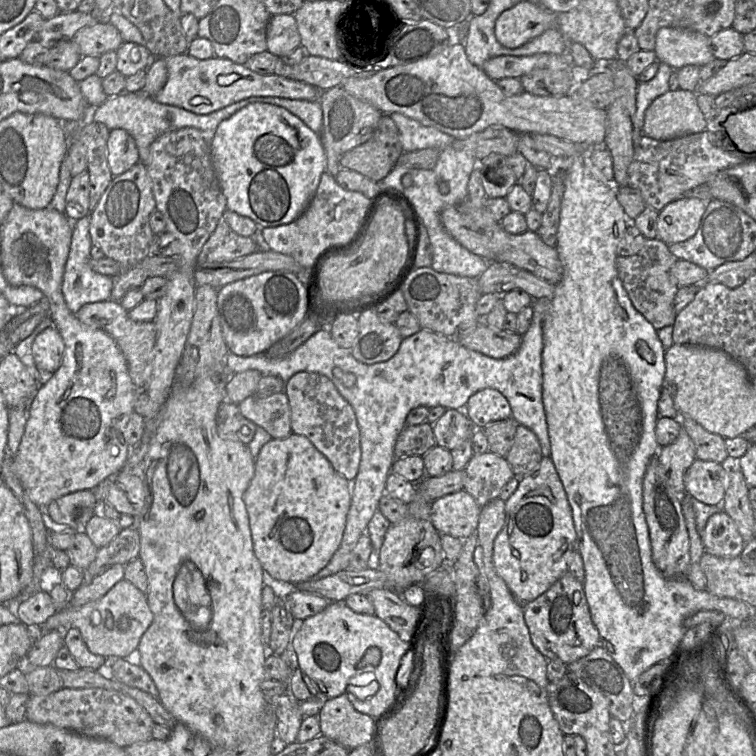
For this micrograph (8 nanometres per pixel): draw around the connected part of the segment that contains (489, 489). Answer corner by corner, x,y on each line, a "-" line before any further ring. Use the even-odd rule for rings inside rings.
491,451
473,455
464,469
464,490
467,491
480,507
499,498
502,488
515,475
505,457

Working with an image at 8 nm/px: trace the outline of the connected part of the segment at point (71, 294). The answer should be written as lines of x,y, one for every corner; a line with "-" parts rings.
91,213
82,219
72,222
72,237
68,258
65,264
62,293
68,308
76,314
82,306
89,303
102,302
111,299
114,278
93,271
89,261
92,247
89,232

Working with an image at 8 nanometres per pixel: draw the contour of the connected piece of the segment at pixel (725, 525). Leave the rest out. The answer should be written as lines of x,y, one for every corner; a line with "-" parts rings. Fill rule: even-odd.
723,510
709,517
701,539
704,551
720,558
740,556
746,544
735,522

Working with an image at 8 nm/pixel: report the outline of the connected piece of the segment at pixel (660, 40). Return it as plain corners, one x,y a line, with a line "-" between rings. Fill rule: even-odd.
663,27
655,36
656,61
678,70
686,65
704,66
715,59
709,37
693,30

